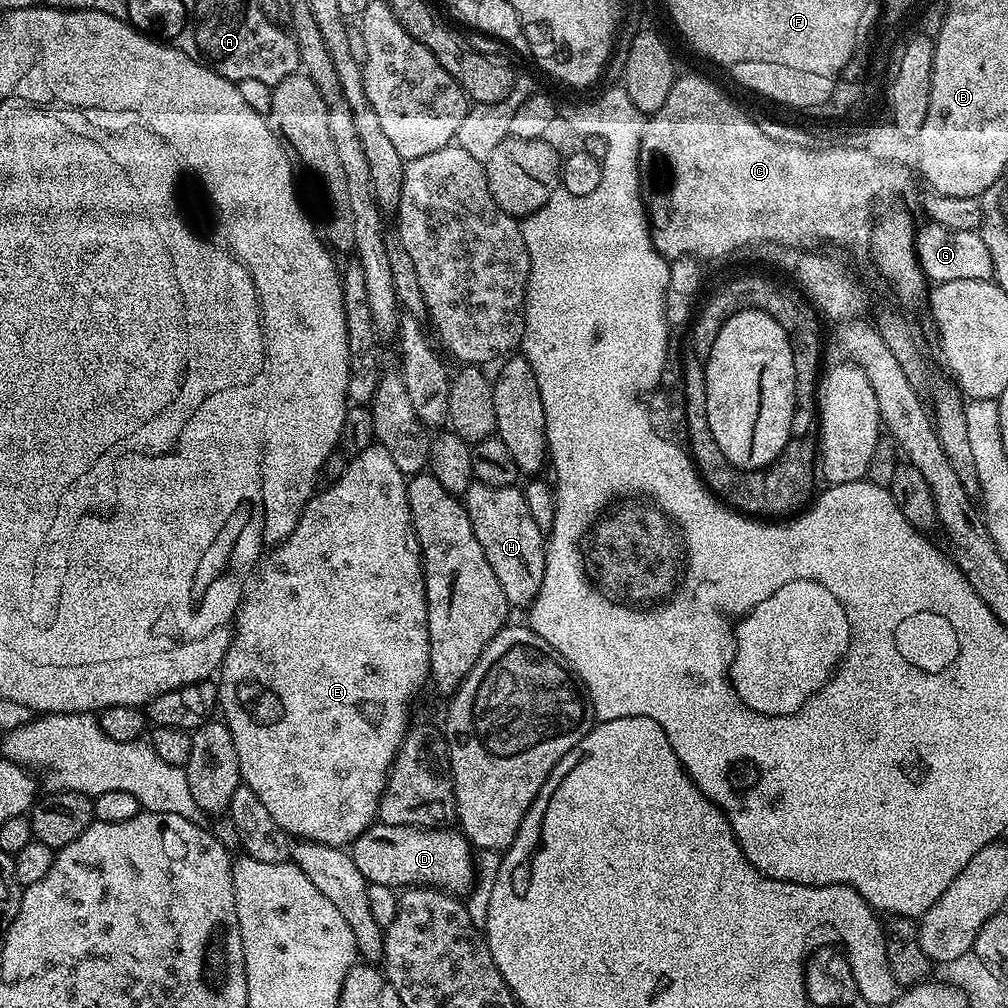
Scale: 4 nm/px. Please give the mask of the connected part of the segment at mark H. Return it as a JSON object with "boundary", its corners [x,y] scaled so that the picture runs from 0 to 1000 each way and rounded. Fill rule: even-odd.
{"boundary":[[[469,478],[458,491],[458,499],[470,522],[470,534],[478,541],[482,558],[498,581],[509,604],[523,604],[534,589],[542,565],[542,528],[530,518],[515,483],[486,482]]]}

